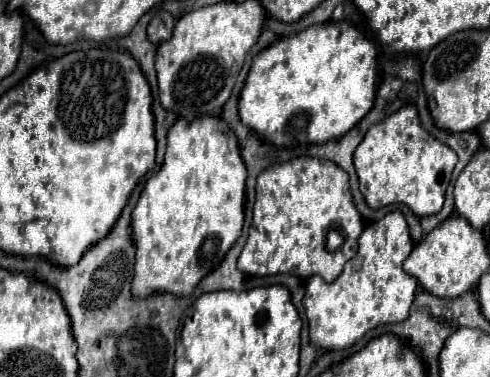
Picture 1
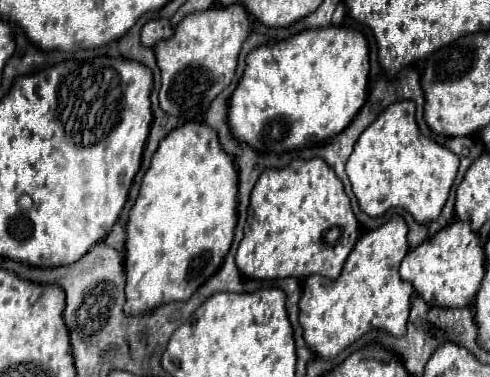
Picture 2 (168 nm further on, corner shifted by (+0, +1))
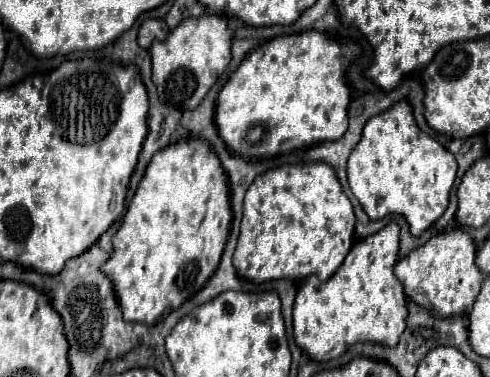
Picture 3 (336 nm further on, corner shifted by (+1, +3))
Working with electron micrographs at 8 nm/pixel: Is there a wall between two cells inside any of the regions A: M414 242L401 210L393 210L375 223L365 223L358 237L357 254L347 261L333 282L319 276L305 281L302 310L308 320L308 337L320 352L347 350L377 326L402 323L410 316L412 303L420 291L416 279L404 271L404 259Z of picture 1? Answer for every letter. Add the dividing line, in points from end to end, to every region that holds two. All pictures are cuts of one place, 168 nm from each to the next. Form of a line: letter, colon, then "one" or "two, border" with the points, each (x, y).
A: one

